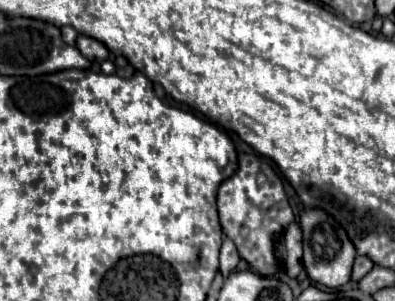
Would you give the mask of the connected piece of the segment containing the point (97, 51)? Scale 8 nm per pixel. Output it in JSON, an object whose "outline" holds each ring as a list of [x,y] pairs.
{"outline":[[[78,35],[76,47],[78,47],[78,51],[80,51],[86,59],[98,61],[98,63],[106,61],[108,55],[110,55],[110,51],[108,51],[100,41],[96,41],[96,39],[92,39],[92,37],[86,37],[86,35]]]}

